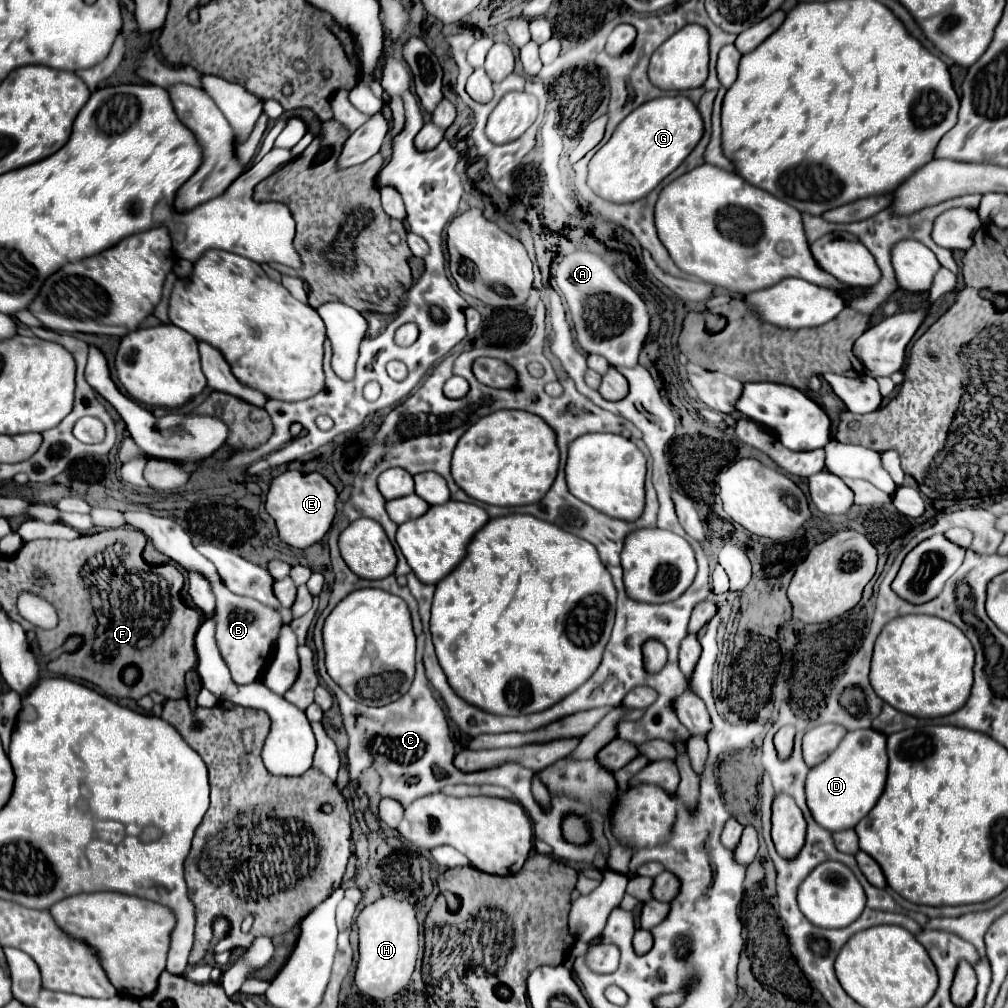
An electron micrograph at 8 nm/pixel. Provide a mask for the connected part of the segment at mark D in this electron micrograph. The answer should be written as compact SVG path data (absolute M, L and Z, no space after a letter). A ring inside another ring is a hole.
M876 729L850 731L834 753L820 765L812 767L806 779L806 799L812 817L828 831L854 829L866 813L876 805L888 775L886 735Z

